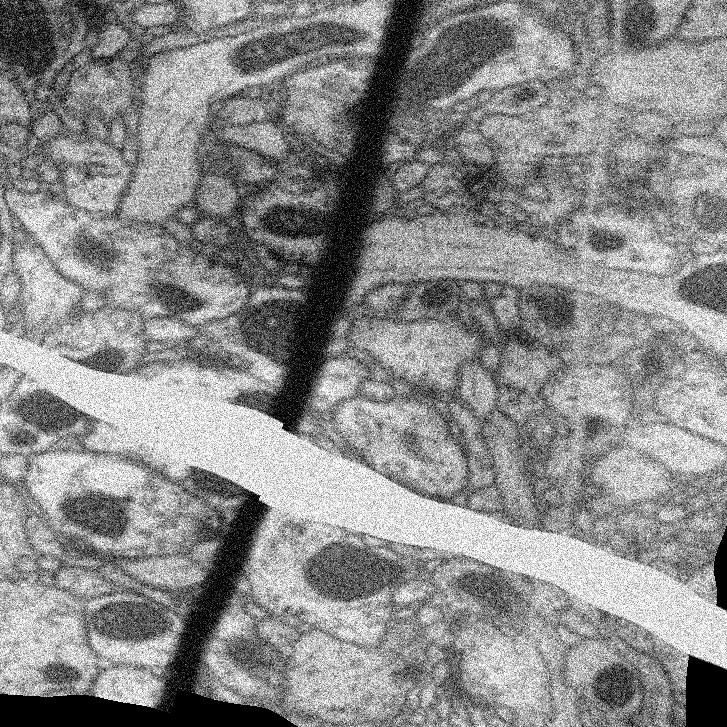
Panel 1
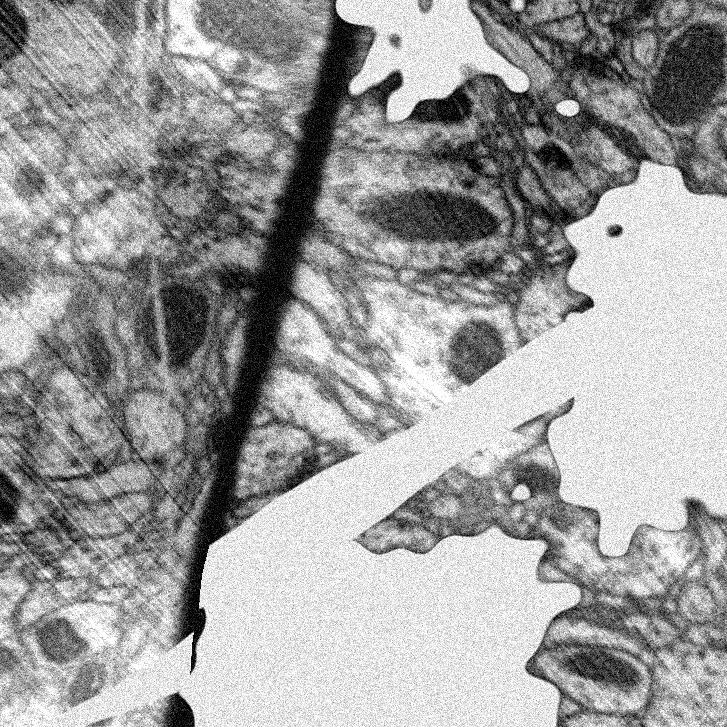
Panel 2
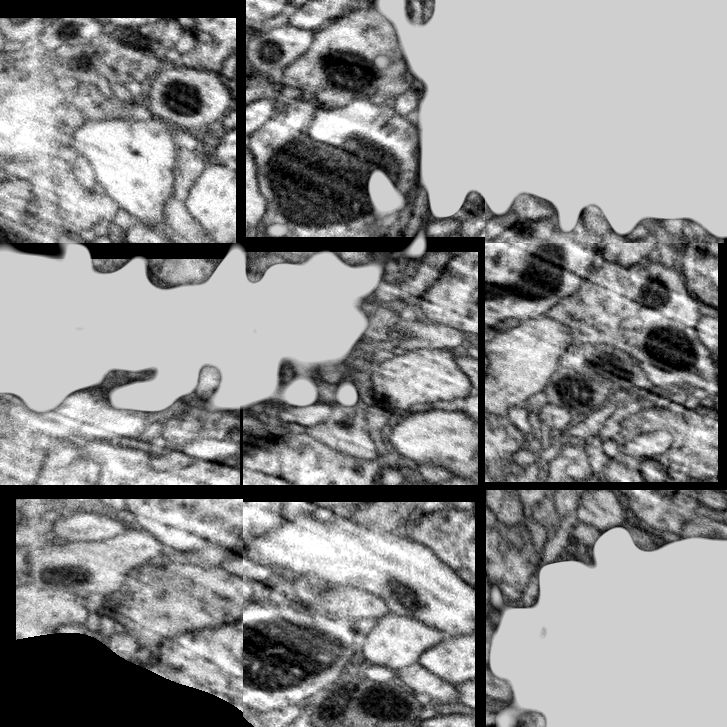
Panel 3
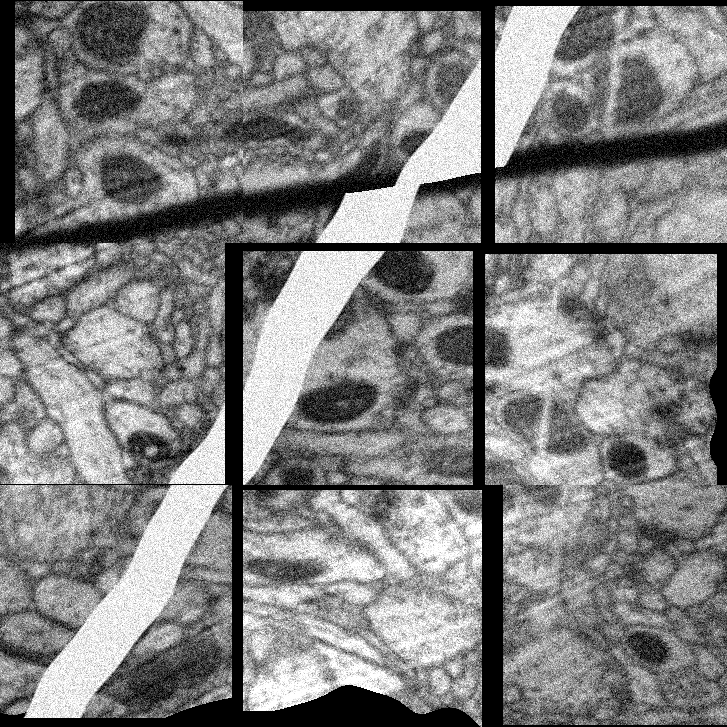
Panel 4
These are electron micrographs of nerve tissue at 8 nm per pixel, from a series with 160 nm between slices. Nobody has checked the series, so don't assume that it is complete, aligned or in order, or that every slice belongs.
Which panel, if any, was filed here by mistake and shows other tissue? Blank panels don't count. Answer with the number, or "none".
none

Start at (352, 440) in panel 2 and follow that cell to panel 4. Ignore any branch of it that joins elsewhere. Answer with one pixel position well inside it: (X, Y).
(341, 383)

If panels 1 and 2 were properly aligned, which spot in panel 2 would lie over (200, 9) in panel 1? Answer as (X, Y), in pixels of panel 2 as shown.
(560, 28)

